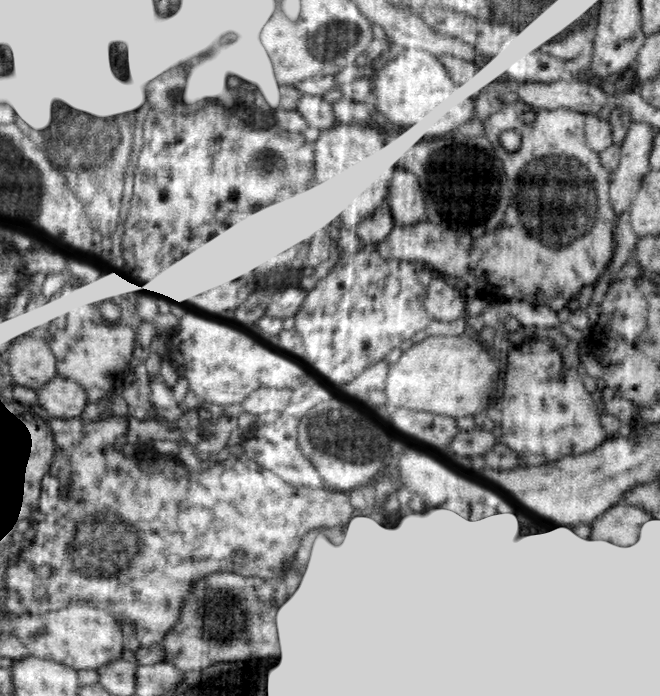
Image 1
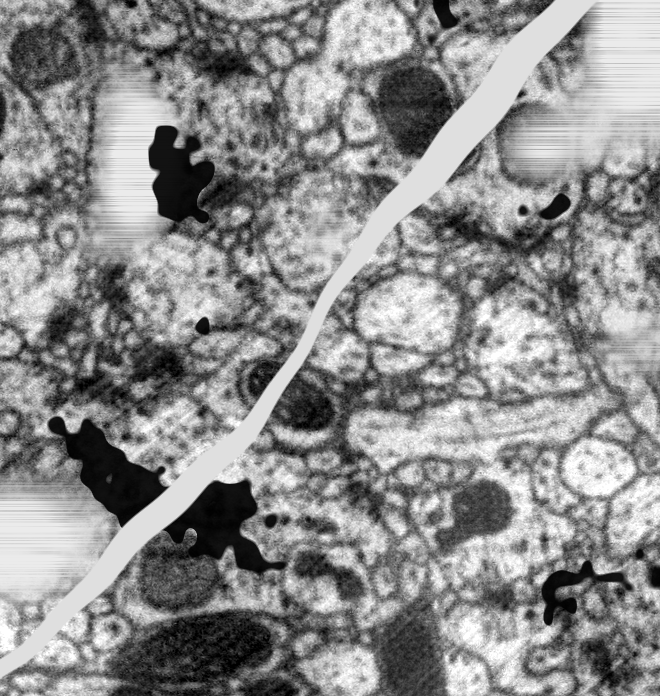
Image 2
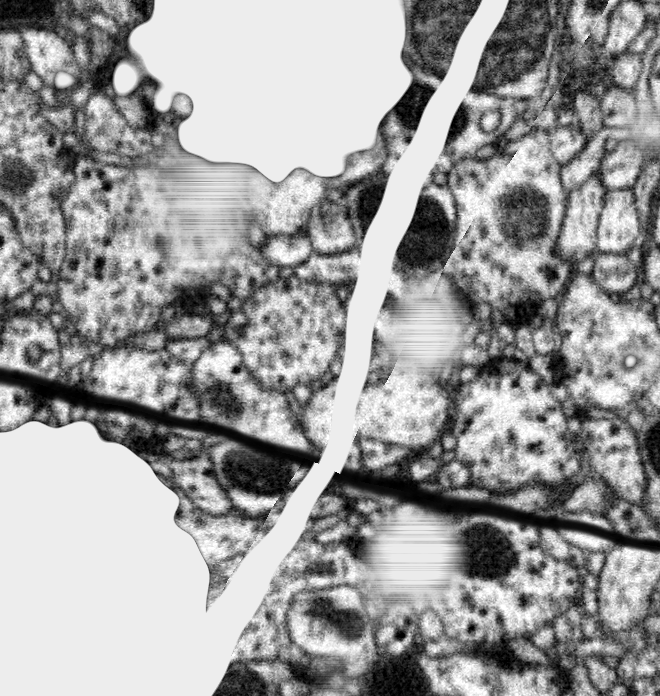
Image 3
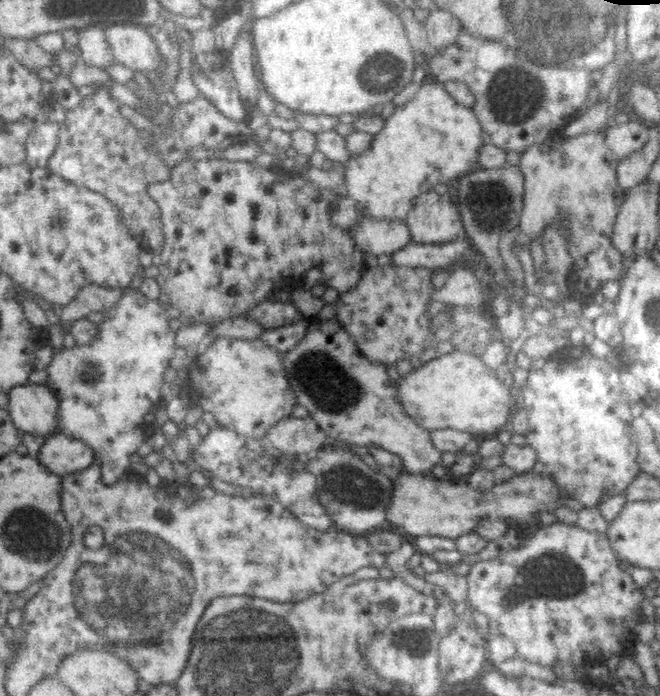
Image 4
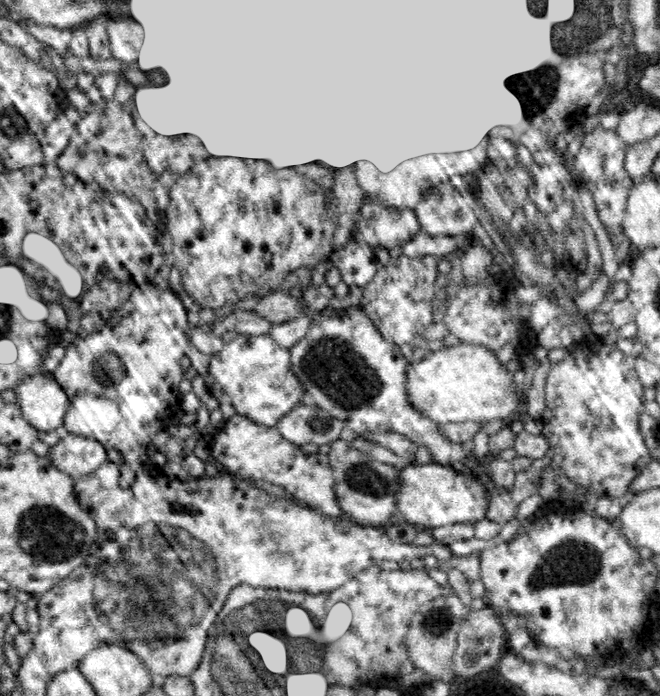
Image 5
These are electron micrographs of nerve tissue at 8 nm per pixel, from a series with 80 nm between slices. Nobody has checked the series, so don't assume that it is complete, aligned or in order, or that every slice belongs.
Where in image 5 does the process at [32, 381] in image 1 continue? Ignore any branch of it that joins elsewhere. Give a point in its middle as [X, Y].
[43, 403]

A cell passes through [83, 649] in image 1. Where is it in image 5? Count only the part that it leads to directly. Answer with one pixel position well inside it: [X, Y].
[118, 675]

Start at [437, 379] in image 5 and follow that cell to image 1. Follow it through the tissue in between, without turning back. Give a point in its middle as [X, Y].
[451, 376]

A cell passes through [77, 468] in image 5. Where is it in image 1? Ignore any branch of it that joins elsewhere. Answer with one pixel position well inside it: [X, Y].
[63, 399]

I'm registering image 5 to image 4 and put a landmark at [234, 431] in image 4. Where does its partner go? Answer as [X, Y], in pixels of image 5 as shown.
[253, 427]

